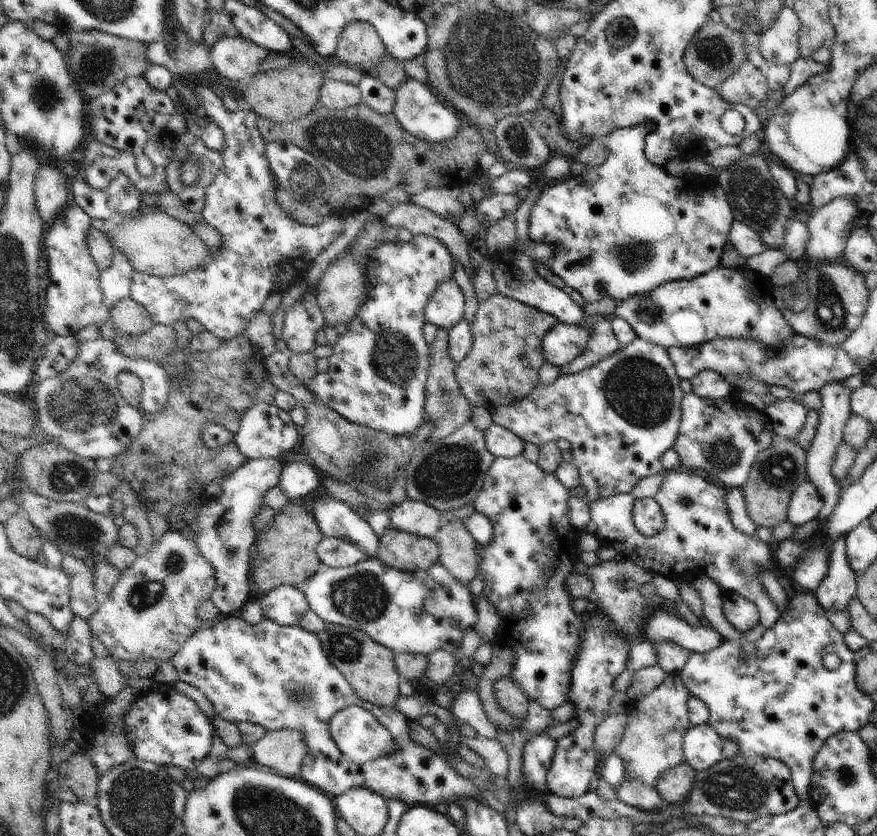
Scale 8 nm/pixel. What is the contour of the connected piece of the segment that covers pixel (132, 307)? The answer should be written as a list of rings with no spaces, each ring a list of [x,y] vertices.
[[[132,298],[118,302],[110,311],[111,321],[119,334],[142,335],[154,326],[151,317],[144,307],[137,304]]]

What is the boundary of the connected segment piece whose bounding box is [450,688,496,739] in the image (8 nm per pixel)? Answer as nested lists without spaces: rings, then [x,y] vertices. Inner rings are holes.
[[[463,689],[454,698],[450,710],[458,721],[465,721],[472,728],[475,728],[478,737],[483,739],[496,738],[496,728],[487,720],[487,715],[482,709],[481,699],[476,690]]]

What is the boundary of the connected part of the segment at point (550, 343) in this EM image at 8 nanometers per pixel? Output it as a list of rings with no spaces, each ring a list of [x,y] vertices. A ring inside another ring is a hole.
[[[558,322],[543,339],[545,362],[558,367],[575,360],[586,347],[590,330],[582,325],[568,325]]]

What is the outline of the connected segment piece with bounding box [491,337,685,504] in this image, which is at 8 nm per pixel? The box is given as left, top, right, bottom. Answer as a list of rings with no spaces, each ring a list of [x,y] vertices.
[[[637,337],[635,340],[632,340],[631,344],[618,350],[614,355],[604,358],[601,362],[584,368],[578,373],[559,375],[552,384],[542,385],[538,383],[534,390],[523,400],[513,403],[512,405],[503,405],[491,410],[492,421],[494,421],[495,424],[508,428],[508,431],[514,432],[516,436],[524,440],[525,444],[531,443],[542,448],[547,443],[556,443],[559,439],[565,439],[570,442],[572,446],[570,451],[573,456],[572,464],[579,471],[581,486],[585,488],[587,492],[584,499],[590,504],[600,498],[607,498],[618,495],[619,493],[631,493],[633,487],[640,482],[640,480],[651,475],[656,475],[663,470],[661,462],[662,456],[669,449],[674,447],[681,422],[681,401],[685,394],[680,389],[680,381],[667,354],[667,350],[662,346]]]

